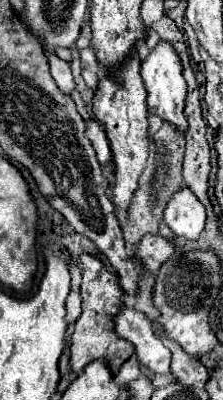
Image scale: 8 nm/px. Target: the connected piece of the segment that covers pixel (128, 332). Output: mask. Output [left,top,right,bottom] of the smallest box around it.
[115,306,171,374]

